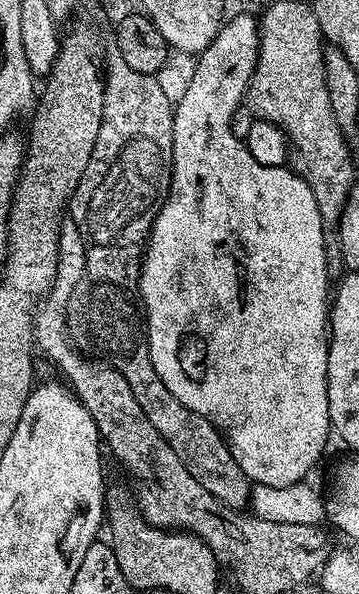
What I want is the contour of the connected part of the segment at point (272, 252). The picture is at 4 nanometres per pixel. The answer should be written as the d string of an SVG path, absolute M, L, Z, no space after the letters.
M236 16L231 22L229 19L229 22L219 29L214 41L197 57L188 90L185 91L184 96L180 98L178 103L174 104L174 129L172 130L172 162L174 166L170 169L170 195L167 196L165 204L159 210L157 218L154 219L154 225L150 227L150 238L144 249L136 292L142 295L142 304L146 307L146 316L144 312L146 341L152 358L152 366L156 366L156 374L160 374L160 382L164 382L164 386L168 386L168 390L172 390L174 397L180 398L180 402L184 402L184 406L188 406L188 410L192 410L208 422L212 422L214 429L221 432L222 439L230 447L232 458L236 458L236 466L240 466L240 470L244 470L244 474L251 482L264 486L287 488L293 484L301 484L309 477L306 475L313 470L314 463L321 458L322 451L326 448L326 439L331 439L332 436L330 415L328 414L328 346L330 345L328 339L328 301L332 296L332 284L329 284L332 277L330 271L326 269L326 232L322 226L320 210L316 210L316 198L312 198L312 190L308 186L308 182L301 180L289 167L260 166L260 162L256 162L256 158L252 158L252 154L248 154L245 143L233 134L231 124L233 112L243 103L246 87L250 84L254 67L258 61L258 26L259 21L255 17L253 20L250 16Z

